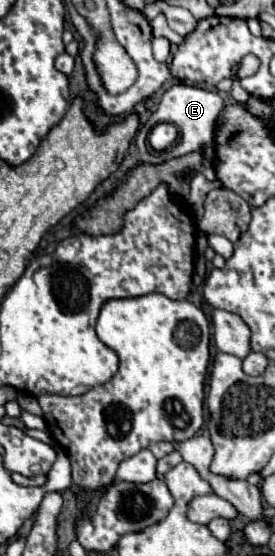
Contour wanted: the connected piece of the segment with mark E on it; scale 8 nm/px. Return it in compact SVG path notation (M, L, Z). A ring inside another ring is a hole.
M177 83L173 85L169 91L165 91L165 95L161 97L161 103L157 107L157 111L147 119L147 123L141 127L141 131L137 131L137 145L139 145L139 161L145 163L163 163L167 159L191 153L201 149L203 145L213 145L213 129L215 129L215 119L219 117L223 109L223 99L219 93L215 91L207 91L195 85L185 85L185 83ZM155 123L173 123L175 127L179 127L179 139L175 145L171 145L165 151L151 151L147 149L147 135L149 131L155 127Z

